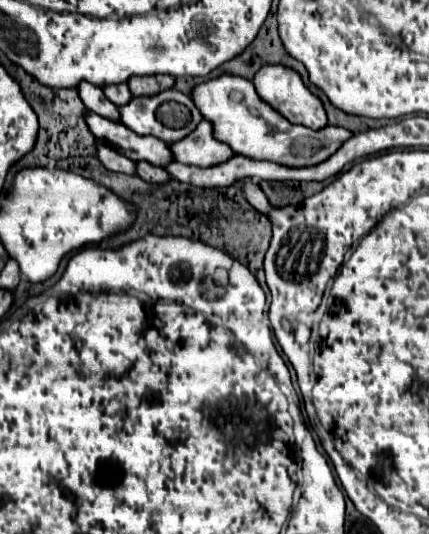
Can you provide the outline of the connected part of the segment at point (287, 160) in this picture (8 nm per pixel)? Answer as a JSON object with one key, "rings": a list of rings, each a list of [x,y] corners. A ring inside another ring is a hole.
{"rings":[[[220,76],[200,84],[192,92],[194,104],[200,108],[206,120],[212,120],[218,140],[230,144],[238,154],[258,160],[270,160],[284,166],[314,166],[332,156],[354,134],[340,126],[322,130],[308,130],[304,126],[292,126],[274,108],[264,104],[254,90],[254,84],[240,76]]]}

